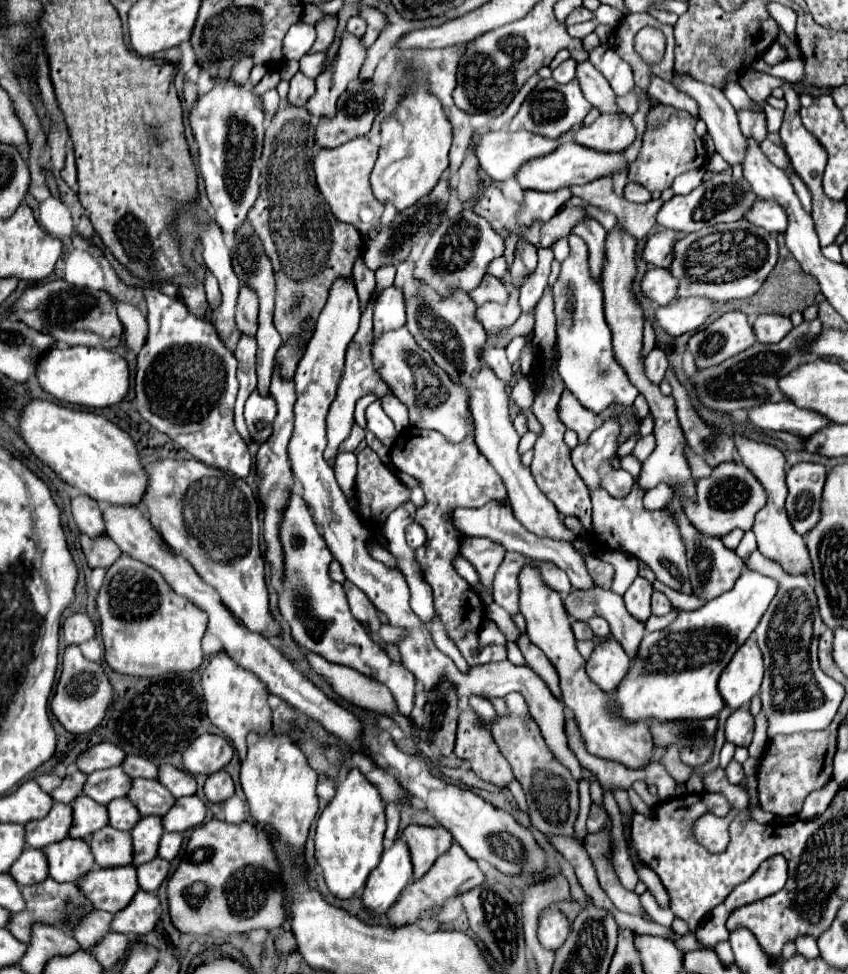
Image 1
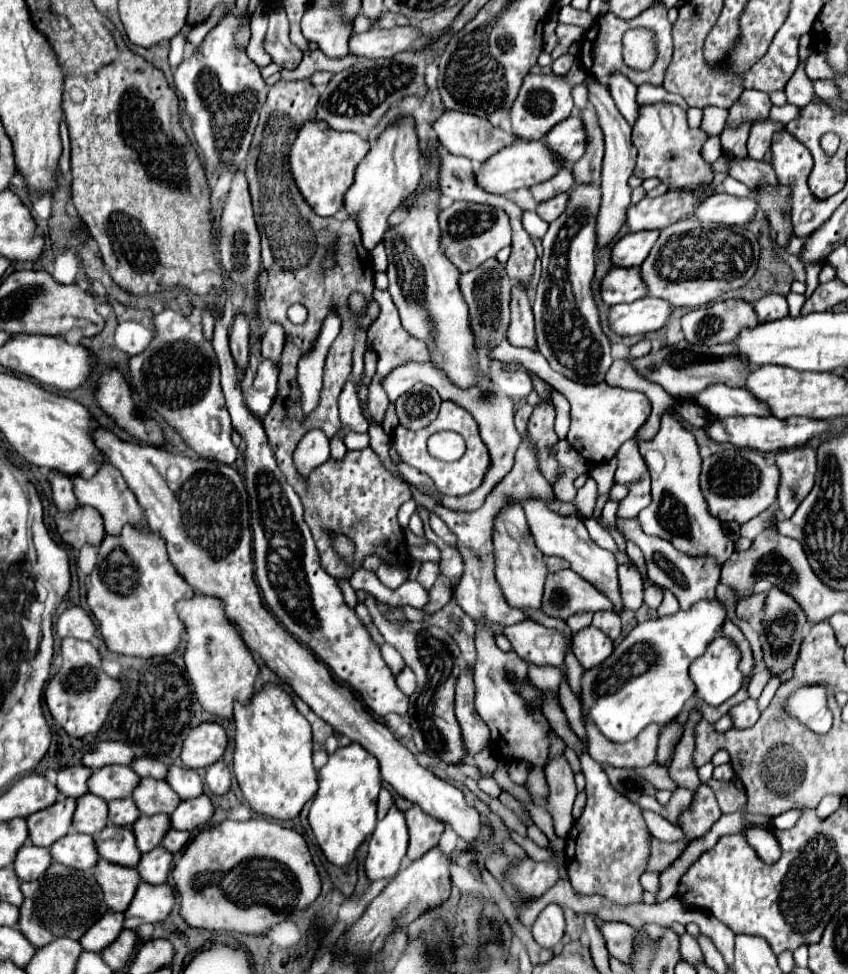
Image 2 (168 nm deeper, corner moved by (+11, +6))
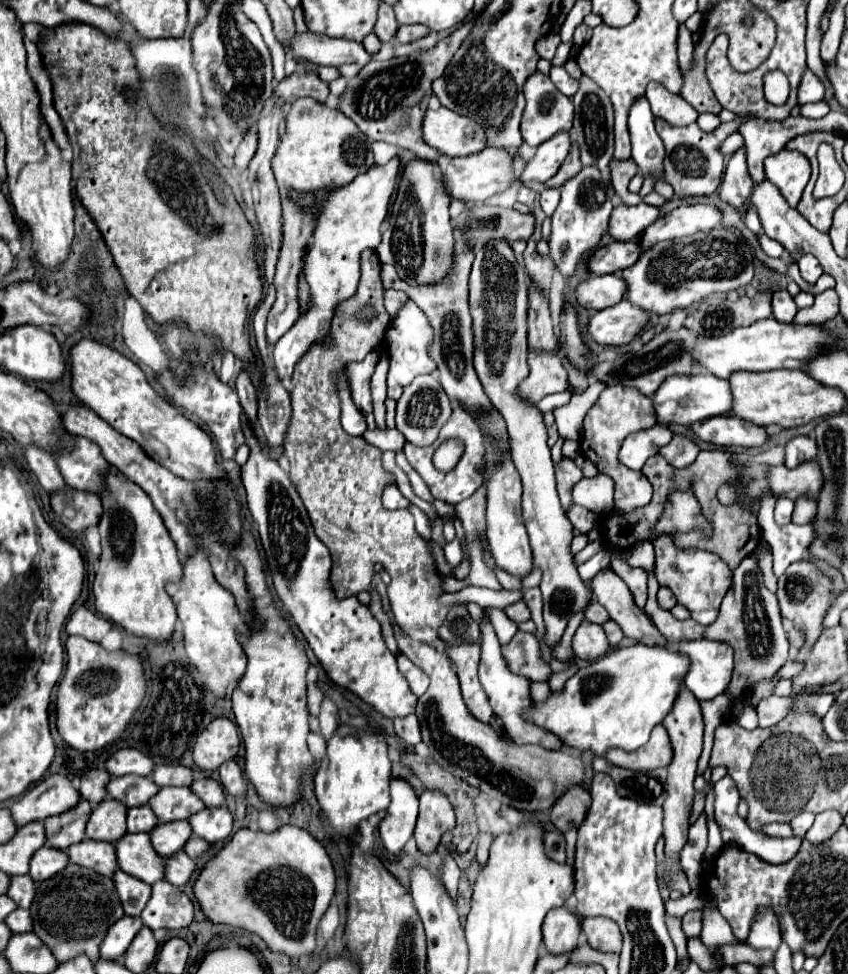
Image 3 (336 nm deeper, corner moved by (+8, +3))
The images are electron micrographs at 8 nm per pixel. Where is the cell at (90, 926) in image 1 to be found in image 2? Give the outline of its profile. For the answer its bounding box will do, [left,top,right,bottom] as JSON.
[79,912,123,952]

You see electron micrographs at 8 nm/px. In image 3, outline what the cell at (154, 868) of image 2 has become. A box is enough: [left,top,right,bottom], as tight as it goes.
[166,851,196,889]

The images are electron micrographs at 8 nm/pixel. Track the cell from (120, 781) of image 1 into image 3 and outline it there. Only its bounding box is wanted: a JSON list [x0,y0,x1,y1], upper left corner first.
[106,775,158,807]

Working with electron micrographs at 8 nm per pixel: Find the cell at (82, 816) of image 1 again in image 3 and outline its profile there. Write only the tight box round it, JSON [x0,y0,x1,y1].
[86,799,126,843]

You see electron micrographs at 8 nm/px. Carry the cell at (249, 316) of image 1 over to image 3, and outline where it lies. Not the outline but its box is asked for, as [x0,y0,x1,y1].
[236,371,256,427]

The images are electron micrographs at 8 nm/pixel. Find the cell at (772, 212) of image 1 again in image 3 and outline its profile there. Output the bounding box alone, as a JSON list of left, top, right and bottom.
[640,205,722,251]

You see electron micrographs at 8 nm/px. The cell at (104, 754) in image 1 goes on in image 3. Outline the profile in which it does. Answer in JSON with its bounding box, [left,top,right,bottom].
[106,749,154,777]

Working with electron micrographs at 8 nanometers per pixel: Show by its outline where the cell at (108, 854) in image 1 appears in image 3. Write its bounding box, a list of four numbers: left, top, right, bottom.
[116,833,164,885]

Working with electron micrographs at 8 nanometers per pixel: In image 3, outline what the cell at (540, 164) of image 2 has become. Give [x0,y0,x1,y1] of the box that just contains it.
[444,147,514,203]

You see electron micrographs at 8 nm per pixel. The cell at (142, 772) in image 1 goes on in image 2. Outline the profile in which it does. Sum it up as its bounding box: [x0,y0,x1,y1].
[131,758,167,780]

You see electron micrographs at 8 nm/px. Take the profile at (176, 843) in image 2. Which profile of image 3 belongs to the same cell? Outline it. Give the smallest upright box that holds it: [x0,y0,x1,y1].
[184,837,212,859]

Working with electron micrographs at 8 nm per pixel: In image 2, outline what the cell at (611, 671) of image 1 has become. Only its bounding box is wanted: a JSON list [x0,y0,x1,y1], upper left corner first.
[571,626,613,670]

